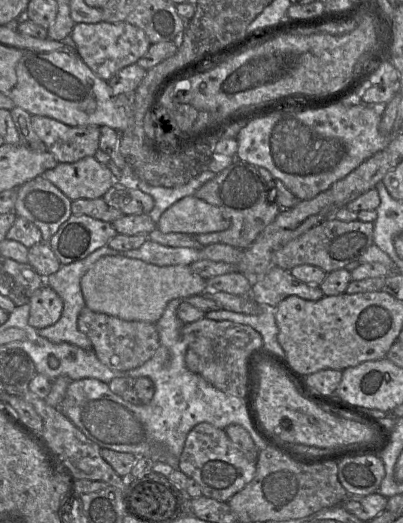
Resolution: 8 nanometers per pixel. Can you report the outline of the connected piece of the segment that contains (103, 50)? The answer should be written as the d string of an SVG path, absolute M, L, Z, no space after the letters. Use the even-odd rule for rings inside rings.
M125 22L75 23L70 36L84 63L105 81L124 67L135 64L151 45L143 30Z

